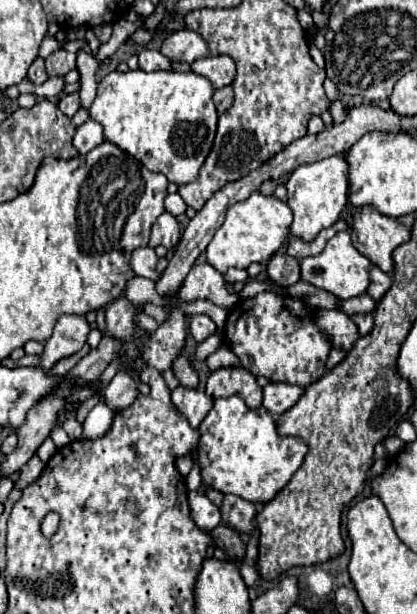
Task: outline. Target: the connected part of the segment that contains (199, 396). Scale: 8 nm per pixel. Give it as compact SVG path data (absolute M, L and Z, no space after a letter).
M179 386L171 392L171 400L187 416L193 428L197 428L205 418L205 414L209 414L209 410L213 408L213 398L199 388L189 390L185 386Z

